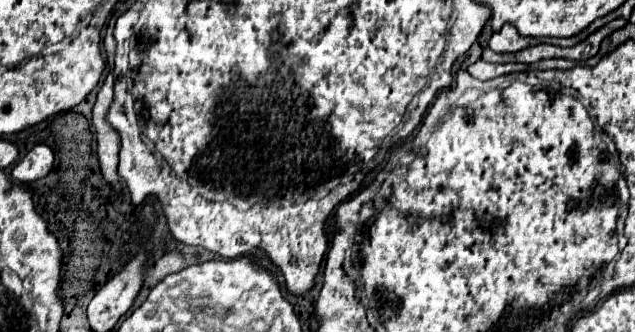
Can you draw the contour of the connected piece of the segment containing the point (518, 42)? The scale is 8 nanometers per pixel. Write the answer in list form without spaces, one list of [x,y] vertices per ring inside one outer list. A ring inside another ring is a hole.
[[[504,25],[498,33],[492,35],[490,39],[490,49],[494,49],[496,53],[516,53],[522,51],[530,45],[538,45],[540,41],[534,37],[522,37],[512,25]]]

